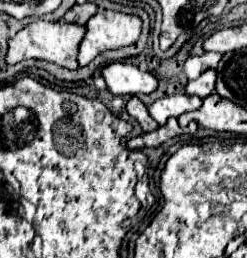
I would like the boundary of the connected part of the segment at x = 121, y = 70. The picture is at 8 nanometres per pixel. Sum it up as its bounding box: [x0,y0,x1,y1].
[101,63,157,95]

